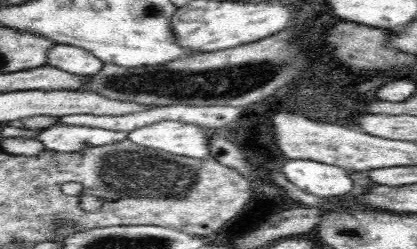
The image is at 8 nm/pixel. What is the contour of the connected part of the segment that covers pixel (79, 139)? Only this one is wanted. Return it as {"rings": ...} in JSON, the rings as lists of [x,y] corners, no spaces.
{"rings":[[[52,125],[38,134],[38,139],[48,150],[56,152],[80,152],[84,148],[120,142],[129,132],[116,132],[88,126]]]}

